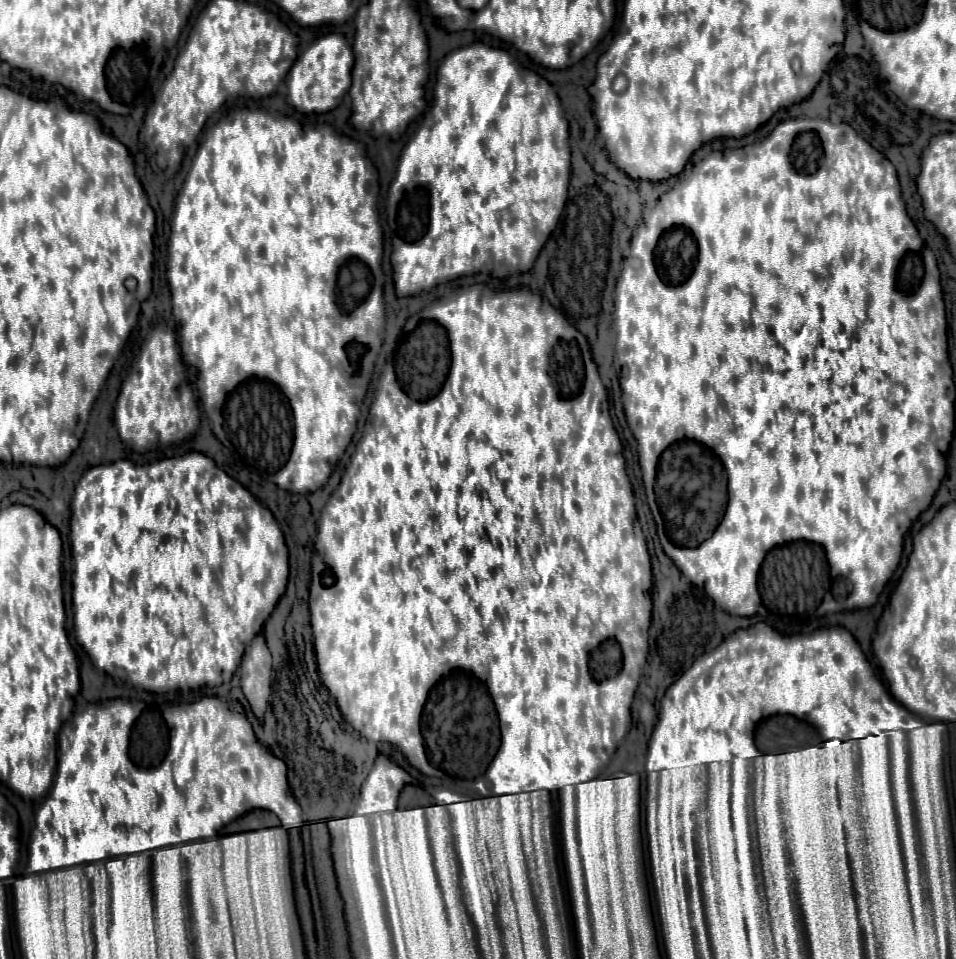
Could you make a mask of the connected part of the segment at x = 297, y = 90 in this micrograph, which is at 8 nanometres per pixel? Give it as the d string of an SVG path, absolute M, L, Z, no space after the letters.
M328 34L320 38L316 44L312 44L304 54L294 62L286 82L288 82L288 94L286 102L302 112L302 114L324 114L334 110L342 96L350 88L350 74L352 74L352 48L340 34Z

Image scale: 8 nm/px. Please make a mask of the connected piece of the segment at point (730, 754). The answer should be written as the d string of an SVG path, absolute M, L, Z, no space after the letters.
M764 622L748 628L748 630L736 630L732 636L728 636L716 650L712 650L710 654L698 658L664 694L662 698L662 704L660 704L660 716L658 716L658 724L652 732L652 738L650 738L650 744L648 744L648 762L646 762L646 770L652 772L652 770L662 770L666 766L696 766L696 764L710 764L710 762L728 762L734 758L734 750L736 746L740 744L742 740L742 732L750 732L750 726L752 730L756 728L756 724L760 722L760 718L766 718L766 716L774 716L774 714L790 714L790 716L796 716L800 720L806 720L808 724L812 724L818 734L824 738L824 740L830 740L830 738L838 738L838 740L850 740L850 738L862 738L858 742L844 742L844 756L836 756L836 762L838 764L844 764L844 774L850 774L850 786L852 786L852 792L854 790L860 790L858 786L862 784L862 790L864 788L872 788L874 784L888 784L888 772L890 772L890 764L888 764L888 744L886 744L886 738L884 736L870 736L870 734L878 734L878 732L884 732L884 730L914 730L918 726L924 724L924 720L920 720L918 716L910 714L902 704L898 704L886 690L884 682L881 677L876 674L875 670L866 662L858 642L852 638L852 634L846 630L846 628L822 628L818 632L812 632L808 636L780 636L776 634L776 630L772 630L770 626L766 626Z

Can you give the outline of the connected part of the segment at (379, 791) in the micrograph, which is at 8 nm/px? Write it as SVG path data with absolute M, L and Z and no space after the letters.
M378 756L372 772L362 784L356 814L394 812L402 788L411 784L411 775L396 766L388 756Z

